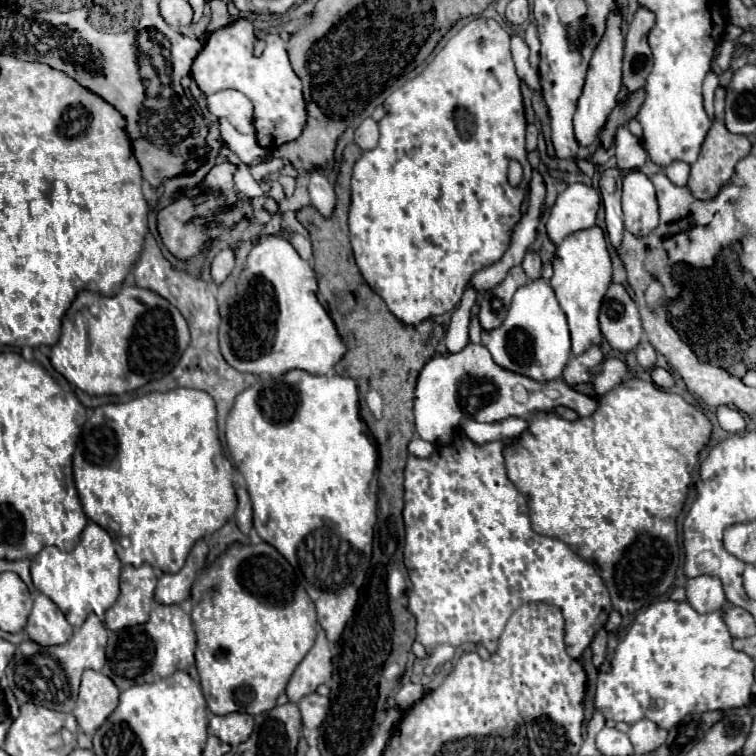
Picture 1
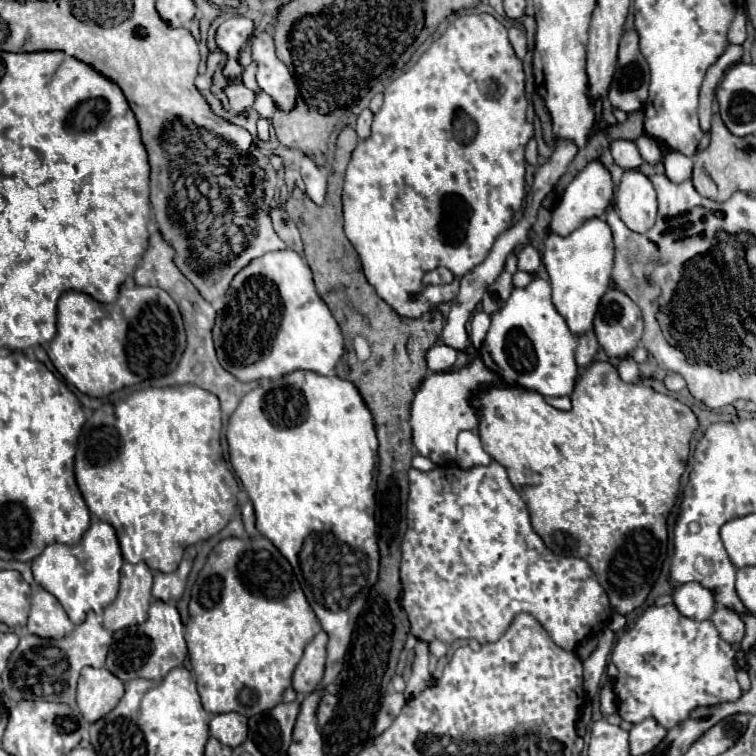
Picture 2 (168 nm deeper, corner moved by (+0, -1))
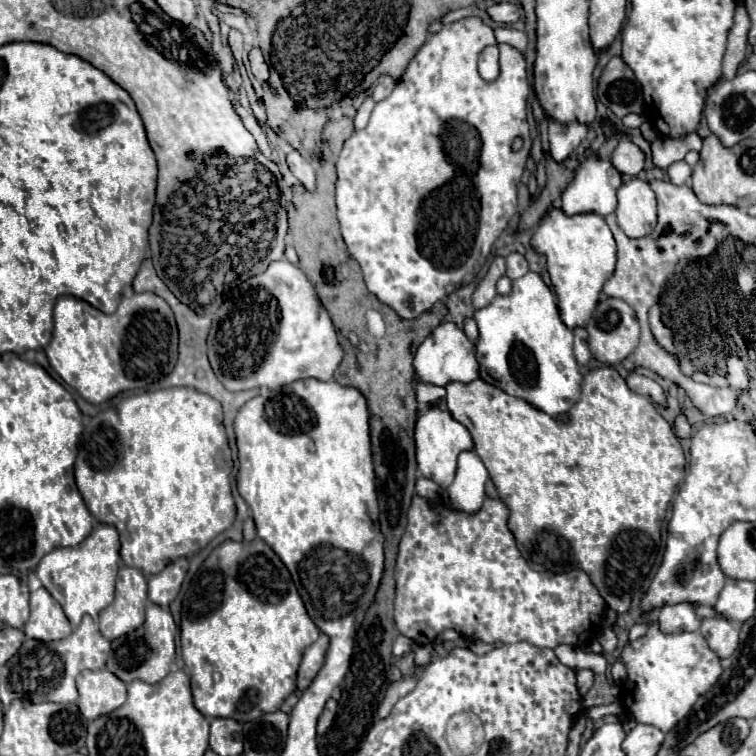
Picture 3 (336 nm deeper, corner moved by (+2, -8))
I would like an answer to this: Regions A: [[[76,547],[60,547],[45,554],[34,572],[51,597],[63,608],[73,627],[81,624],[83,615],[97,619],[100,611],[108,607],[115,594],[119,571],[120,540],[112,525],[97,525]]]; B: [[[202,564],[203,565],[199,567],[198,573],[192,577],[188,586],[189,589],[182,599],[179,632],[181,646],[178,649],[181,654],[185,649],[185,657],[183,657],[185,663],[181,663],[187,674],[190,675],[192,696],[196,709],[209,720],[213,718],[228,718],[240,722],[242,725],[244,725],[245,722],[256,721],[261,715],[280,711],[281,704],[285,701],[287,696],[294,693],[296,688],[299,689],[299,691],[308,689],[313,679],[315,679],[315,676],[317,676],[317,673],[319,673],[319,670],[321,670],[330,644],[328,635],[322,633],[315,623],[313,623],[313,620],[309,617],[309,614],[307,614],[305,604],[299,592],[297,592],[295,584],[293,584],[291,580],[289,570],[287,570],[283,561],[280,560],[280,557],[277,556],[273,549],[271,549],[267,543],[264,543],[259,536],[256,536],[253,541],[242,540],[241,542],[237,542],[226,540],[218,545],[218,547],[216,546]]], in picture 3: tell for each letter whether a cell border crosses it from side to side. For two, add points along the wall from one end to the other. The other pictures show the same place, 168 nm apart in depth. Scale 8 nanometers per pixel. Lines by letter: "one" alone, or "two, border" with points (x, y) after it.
A: one
B: two, border (321, 632), (302, 653), (296, 671), (296, 687)

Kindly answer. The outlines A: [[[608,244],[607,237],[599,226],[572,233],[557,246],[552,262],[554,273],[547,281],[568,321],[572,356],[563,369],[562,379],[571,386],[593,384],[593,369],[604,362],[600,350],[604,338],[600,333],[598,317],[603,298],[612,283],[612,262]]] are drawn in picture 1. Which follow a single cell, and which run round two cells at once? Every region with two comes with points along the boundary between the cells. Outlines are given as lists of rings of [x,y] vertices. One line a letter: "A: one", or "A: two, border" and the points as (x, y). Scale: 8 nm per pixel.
A: two, border (599, 346), (592, 345), (572, 357)

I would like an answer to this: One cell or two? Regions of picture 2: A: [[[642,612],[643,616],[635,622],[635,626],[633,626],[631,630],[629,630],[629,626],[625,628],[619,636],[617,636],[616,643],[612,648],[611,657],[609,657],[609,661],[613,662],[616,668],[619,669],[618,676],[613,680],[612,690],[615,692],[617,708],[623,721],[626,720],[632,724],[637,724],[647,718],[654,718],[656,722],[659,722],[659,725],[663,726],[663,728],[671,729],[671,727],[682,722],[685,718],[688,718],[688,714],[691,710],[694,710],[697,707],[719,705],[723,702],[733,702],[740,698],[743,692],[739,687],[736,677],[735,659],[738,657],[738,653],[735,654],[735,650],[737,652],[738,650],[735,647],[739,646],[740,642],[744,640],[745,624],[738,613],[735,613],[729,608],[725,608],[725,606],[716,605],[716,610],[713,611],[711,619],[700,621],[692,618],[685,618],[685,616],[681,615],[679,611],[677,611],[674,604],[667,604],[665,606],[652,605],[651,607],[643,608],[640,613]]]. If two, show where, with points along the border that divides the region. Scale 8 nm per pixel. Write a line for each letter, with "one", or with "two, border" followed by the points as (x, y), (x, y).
A: two, border (711, 619), (710, 621), (718, 634), (728, 643), (735, 646)

